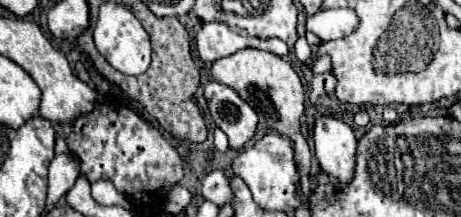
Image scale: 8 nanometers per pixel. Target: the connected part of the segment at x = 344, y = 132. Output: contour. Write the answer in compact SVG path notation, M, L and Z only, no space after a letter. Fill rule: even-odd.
M322 116L312 126L312 140L320 168L342 184L350 184L356 168L358 140L348 124Z

